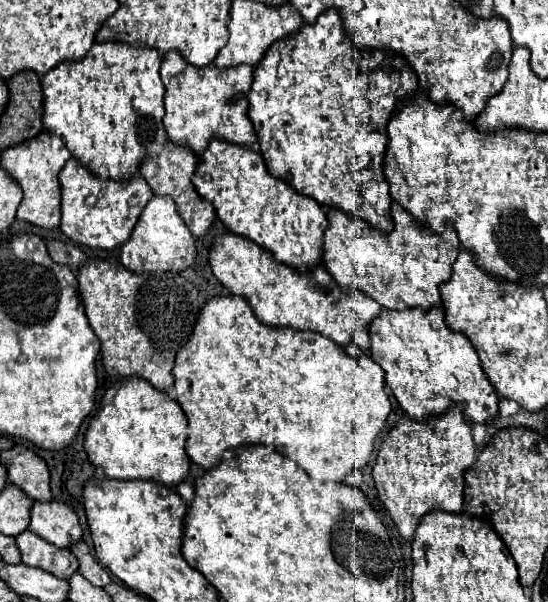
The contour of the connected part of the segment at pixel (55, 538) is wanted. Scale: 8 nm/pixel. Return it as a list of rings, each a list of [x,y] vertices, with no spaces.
[[[36,500],[32,504],[28,530],[60,548],[68,548],[72,542],[82,538],[82,526],[76,512],[70,506],[56,500]]]

